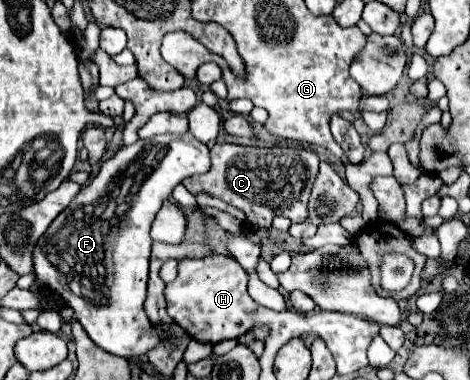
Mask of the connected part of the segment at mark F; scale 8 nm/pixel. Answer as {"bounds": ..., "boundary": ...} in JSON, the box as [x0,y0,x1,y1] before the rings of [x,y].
{"bounds":[36,136,208,360],"boundary":[[[194,136],[138,140],[102,162],[98,174],[80,188],[72,204],[58,214],[36,244],[36,276],[74,310],[76,320],[102,350],[134,360],[160,344],[164,332],[144,312],[150,224],[166,200],[168,188],[172,190],[184,178],[204,174],[208,168],[208,148]]]}

